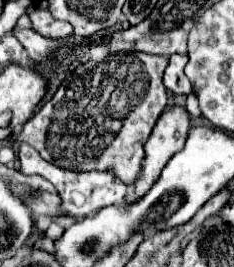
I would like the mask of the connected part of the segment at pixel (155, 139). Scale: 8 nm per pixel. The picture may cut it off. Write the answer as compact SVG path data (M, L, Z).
M169 106L155 124L151 138L145 144L145 162L139 174L139 180L135 182L135 196L125 198L125 202L135 202L141 198L153 182L159 178L163 166L183 150L183 142L187 138L187 132L191 128L189 112L183 106Z

